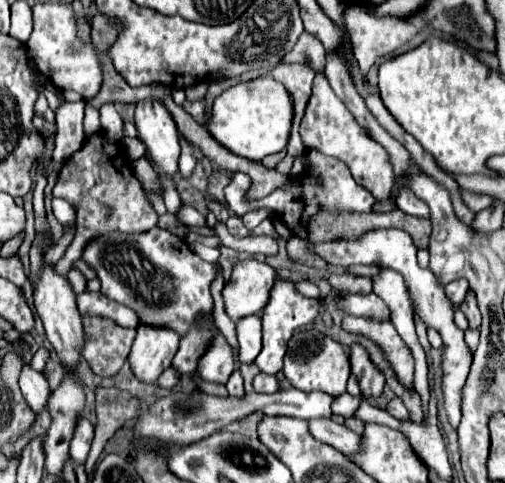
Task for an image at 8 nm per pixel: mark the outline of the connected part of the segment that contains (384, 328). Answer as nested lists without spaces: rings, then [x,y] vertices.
[[[344,316],[342,328],[350,334],[362,334],[374,344],[378,344],[390,368],[398,376],[400,384],[408,390],[414,390],[414,356],[412,350],[406,346],[406,342],[398,336],[392,320]]]

